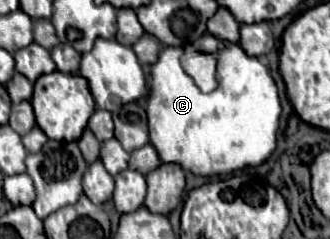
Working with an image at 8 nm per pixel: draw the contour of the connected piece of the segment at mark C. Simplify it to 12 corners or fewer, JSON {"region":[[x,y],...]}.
{"region":[[203,35],[217,89],[151,65],[149,137],[193,175],[257,167],[275,149],[277,85],[239,43]]}

